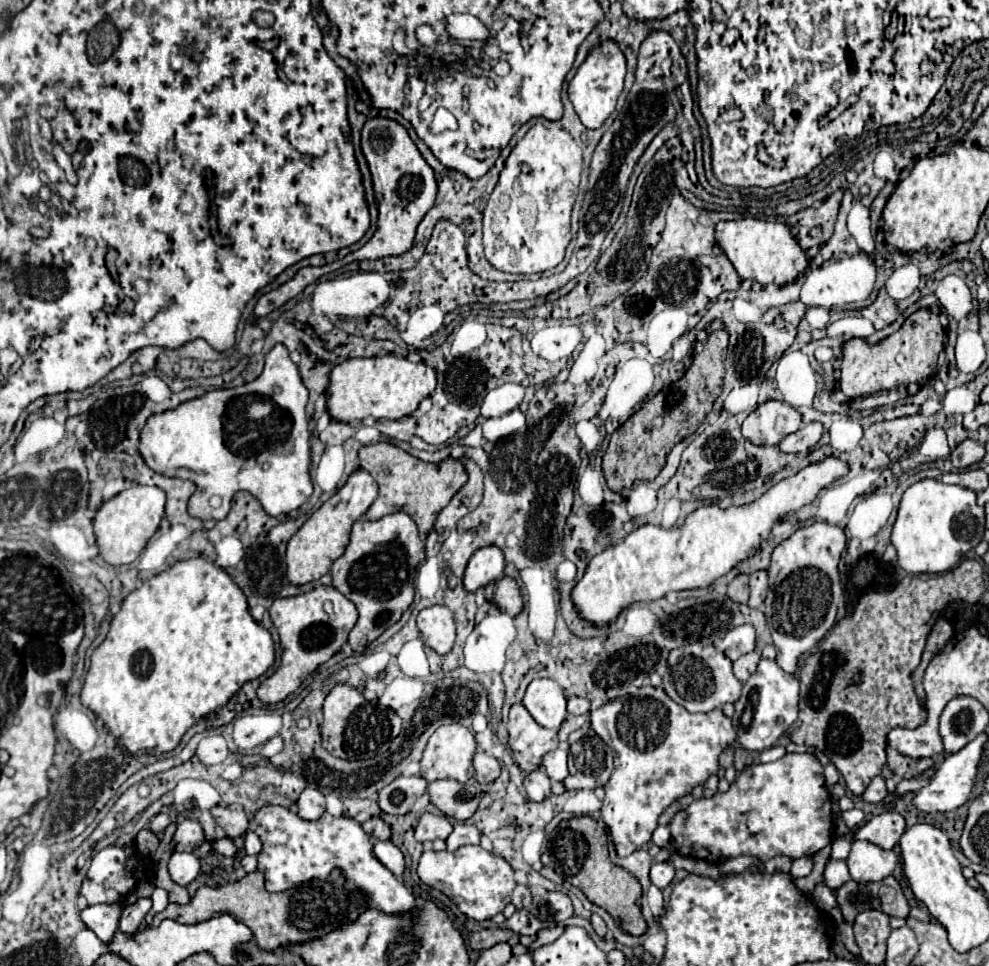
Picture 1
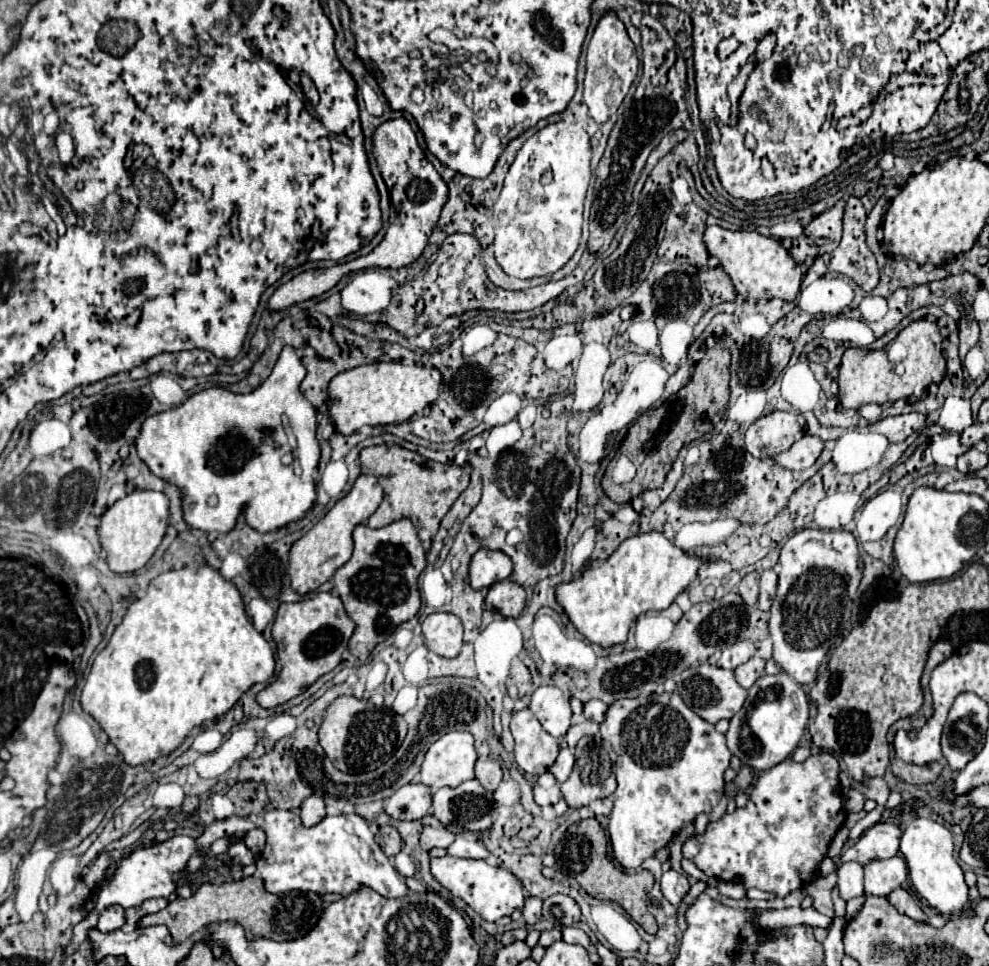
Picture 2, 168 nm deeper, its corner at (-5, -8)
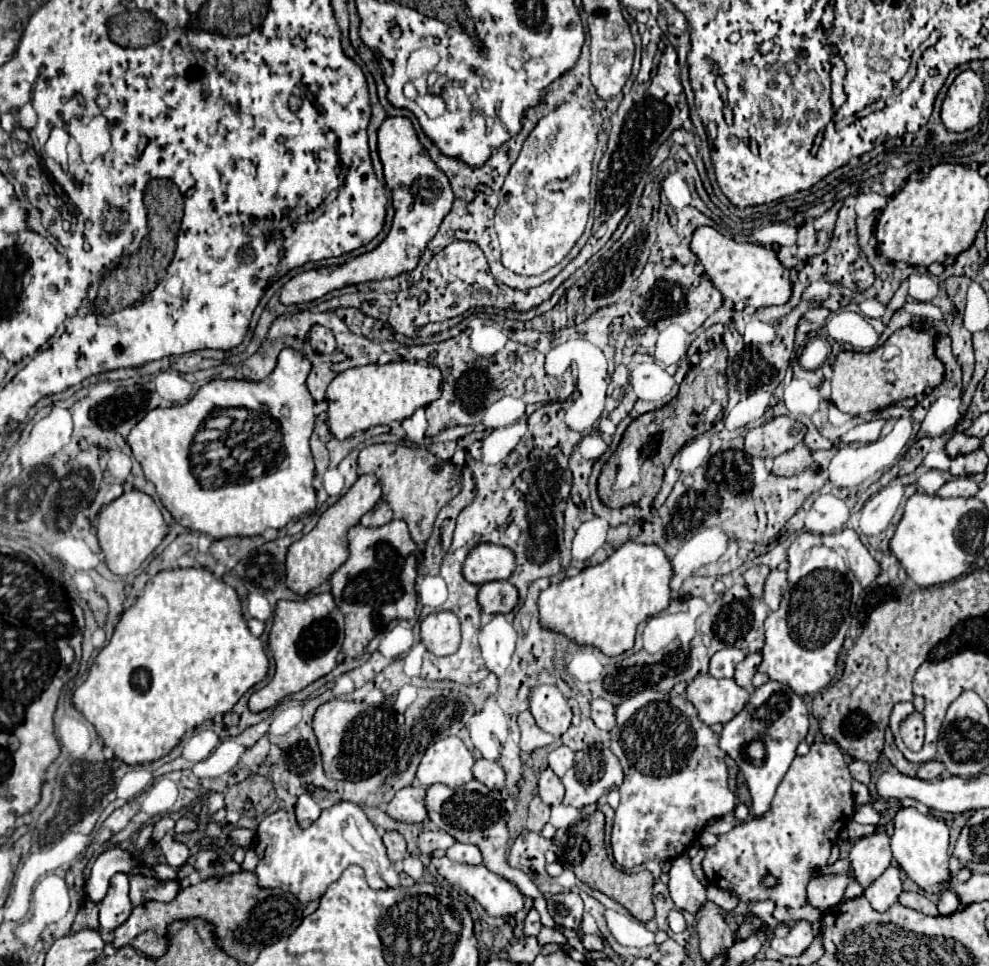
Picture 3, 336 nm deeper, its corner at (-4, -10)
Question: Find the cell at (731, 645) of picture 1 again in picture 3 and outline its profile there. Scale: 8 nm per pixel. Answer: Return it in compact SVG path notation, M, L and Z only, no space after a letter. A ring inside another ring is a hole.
M724 648L712 656L710 674L716 678L730 678L730 676L734 676L736 664L740 664L744 658L746 658L746 654L738 648Z

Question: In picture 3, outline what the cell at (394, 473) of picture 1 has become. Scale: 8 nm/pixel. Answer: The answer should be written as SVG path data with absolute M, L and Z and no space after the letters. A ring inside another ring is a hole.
M372 444L360 450L358 468L362 474L372 472L374 476L378 476L382 484L380 502L361 518L360 523L377 528L394 519L404 520L416 544L424 544L430 538L438 512L462 490L462 472L452 462L438 460L426 448L408 448L402 444Z

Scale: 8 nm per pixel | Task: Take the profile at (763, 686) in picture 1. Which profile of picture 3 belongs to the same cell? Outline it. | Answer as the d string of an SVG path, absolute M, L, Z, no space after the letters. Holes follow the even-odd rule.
M772 680L756 688L742 712L724 724L724 730L720 734L720 748L744 772L752 794L754 816L760 816L768 810L776 786L788 772L788 766L796 756L796 746L806 738L806 732L808 710L804 700L790 686Z

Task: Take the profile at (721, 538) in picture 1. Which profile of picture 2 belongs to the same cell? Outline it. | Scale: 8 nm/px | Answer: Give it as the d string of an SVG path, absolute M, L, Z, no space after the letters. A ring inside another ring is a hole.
M649 532L649 534L637 534L619 544L619 548L599 566L587 568L579 578L571 582L557 584L555 594L557 602L563 606L565 614L569 616L571 624L593 644L599 644L601 648L611 648L615 644L625 644L629 628L633 620L647 612L647 610L665 610L671 606L671 602L691 584L691 580L697 574L699 564L707 560L695 558L691 554L681 552L665 534L661 532Z

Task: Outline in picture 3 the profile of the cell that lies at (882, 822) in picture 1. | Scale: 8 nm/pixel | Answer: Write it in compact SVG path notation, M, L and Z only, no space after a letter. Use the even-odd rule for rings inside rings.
M876 830L874 834L856 840L848 860L850 860L852 868L854 868L856 880L866 888L892 862L890 836L886 832L882 832L882 830Z

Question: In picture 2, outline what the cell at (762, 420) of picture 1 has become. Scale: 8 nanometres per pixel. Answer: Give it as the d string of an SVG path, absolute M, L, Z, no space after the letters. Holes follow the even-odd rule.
M771 412L745 432L745 448L755 458L775 458L805 434L805 418L797 412Z

